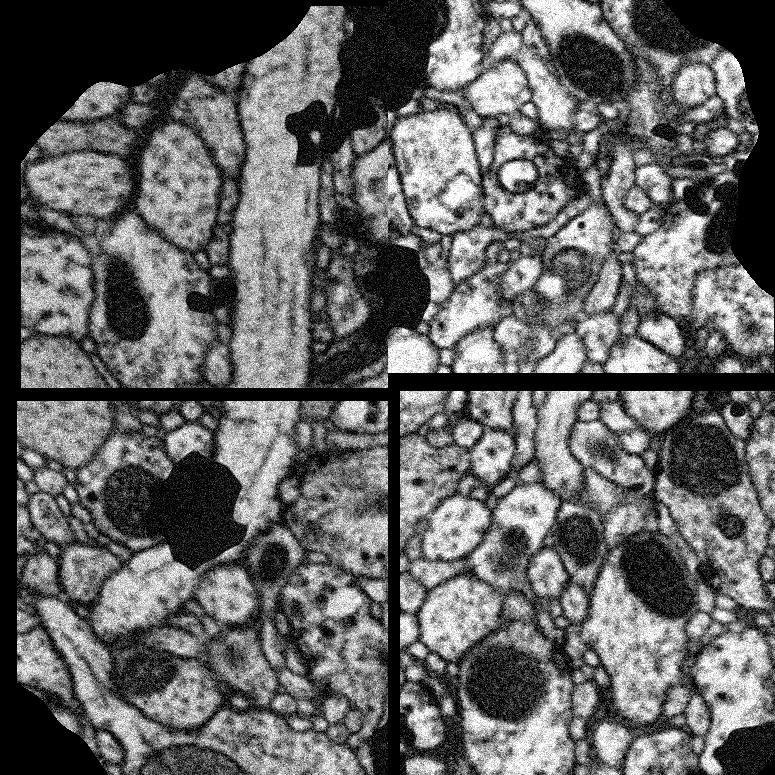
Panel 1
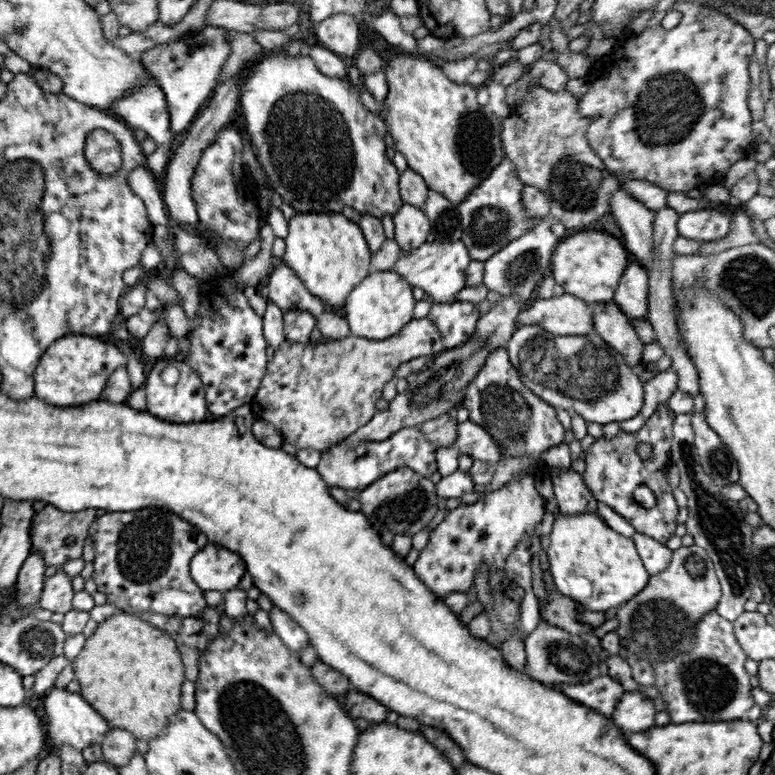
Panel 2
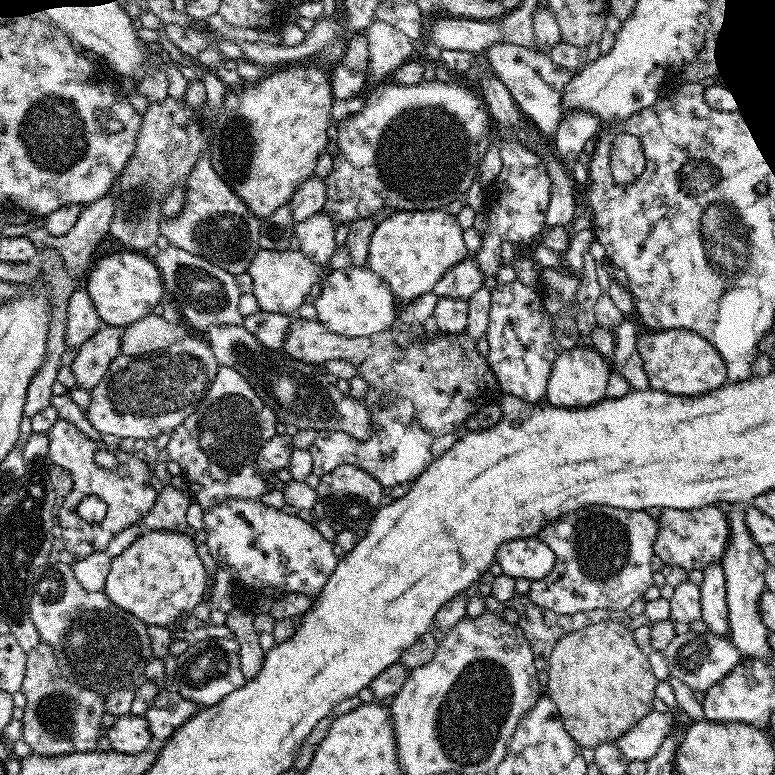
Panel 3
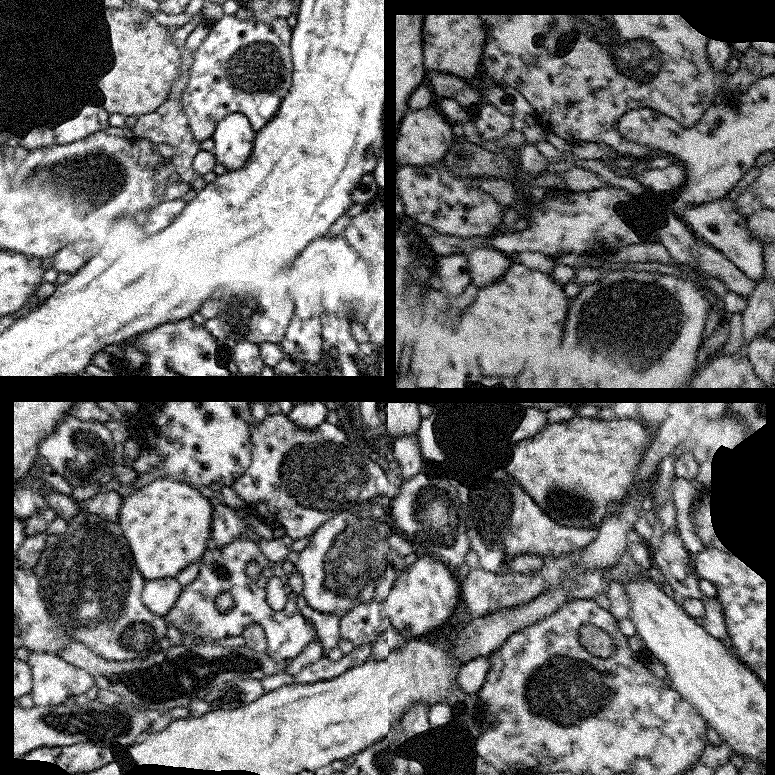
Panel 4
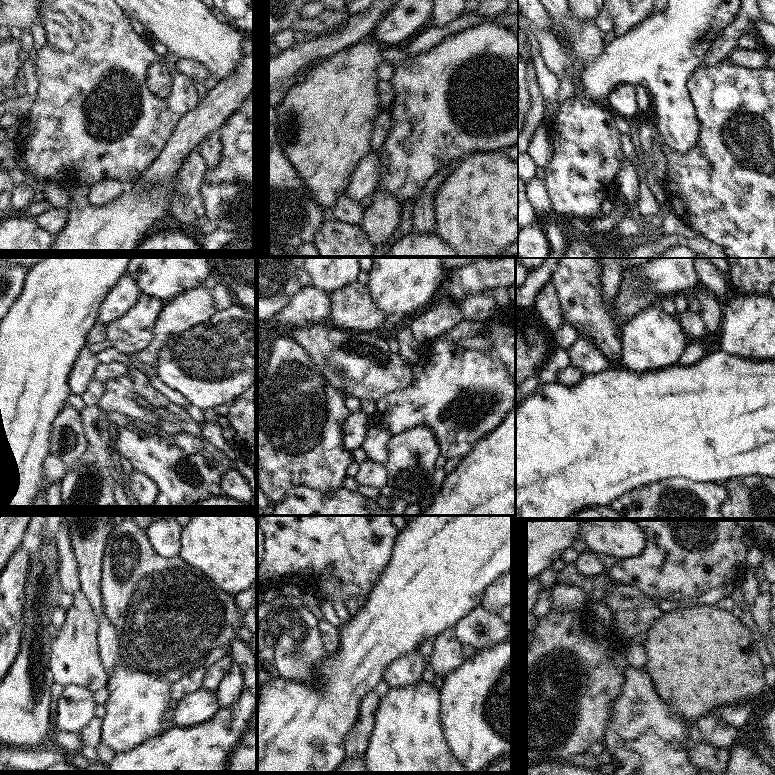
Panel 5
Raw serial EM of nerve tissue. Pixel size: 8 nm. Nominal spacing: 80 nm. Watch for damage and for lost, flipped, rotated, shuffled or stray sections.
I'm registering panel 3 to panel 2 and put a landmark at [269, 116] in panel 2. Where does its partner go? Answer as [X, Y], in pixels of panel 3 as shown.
[468, 127]

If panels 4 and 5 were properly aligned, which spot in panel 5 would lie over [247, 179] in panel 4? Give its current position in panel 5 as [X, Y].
[557, 508]

